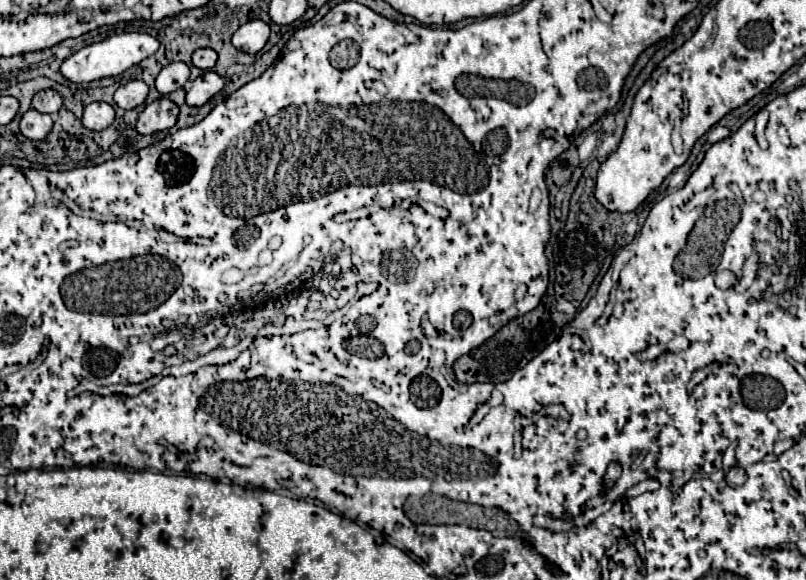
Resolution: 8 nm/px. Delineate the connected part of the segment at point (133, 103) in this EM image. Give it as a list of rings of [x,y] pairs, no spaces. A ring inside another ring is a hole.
[[[129,81],[115,91],[113,99],[121,109],[133,109],[145,101],[147,93],[149,93],[149,87],[145,81]]]

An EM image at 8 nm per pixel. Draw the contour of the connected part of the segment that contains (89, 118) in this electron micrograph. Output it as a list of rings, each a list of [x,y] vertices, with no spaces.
[[[99,101],[99,103],[89,103],[89,105],[85,107],[81,121],[83,121],[83,125],[85,125],[87,129],[91,129],[91,131],[101,131],[101,129],[109,127],[109,125],[113,123],[113,119],[115,119],[113,107],[111,107],[109,103]]]

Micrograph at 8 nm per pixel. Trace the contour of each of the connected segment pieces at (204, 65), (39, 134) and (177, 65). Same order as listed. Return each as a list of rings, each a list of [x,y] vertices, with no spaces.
[[[205,47],[205,49],[197,49],[197,51],[193,53],[191,61],[193,61],[195,67],[207,71],[207,69],[211,69],[211,67],[215,65],[215,61],[217,61],[217,53],[215,53],[213,49],[209,49],[209,47]]]
[[[29,109],[21,117],[21,133],[33,141],[43,139],[53,127],[53,119],[47,113],[39,113],[35,109]]]
[[[175,61],[159,71],[159,75],[155,77],[155,87],[161,95],[167,95],[171,91],[181,89],[187,83],[187,79],[189,79],[189,67],[183,61]]]

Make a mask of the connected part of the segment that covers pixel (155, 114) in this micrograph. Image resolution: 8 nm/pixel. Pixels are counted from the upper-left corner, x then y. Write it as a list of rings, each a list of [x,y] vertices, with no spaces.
[[[157,99],[145,105],[145,109],[141,111],[137,119],[137,131],[141,135],[149,135],[149,133],[171,129],[177,123],[177,115],[179,115],[179,107],[173,101]]]

